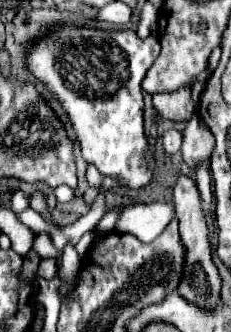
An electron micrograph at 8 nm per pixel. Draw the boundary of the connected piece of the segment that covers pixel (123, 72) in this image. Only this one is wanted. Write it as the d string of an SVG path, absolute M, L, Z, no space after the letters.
M56 27L54 33L50 33L48 37L44 37L42 41L34 43L28 47L28 63L30 63L30 71L34 73L36 79L40 79L42 83L46 83L46 87L50 89L52 95L56 95L62 101L62 107L66 109L66 113L70 115L70 121L74 123L74 131L76 131L76 139L82 145L82 155L88 163L96 165L96 169L104 175L104 177L112 177L116 179L120 185L128 187L128 189L140 189L146 187L152 181L154 175L154 167L156 167L156 159L154 153L148 151L148 139L144 135L144 97L142 97L142 79L146 75L146 71L150 69L150 65L156 61L160 53L160 41L156 35L150 35L148 39L138 39L138 35L134 31L96 31L90 27Z

